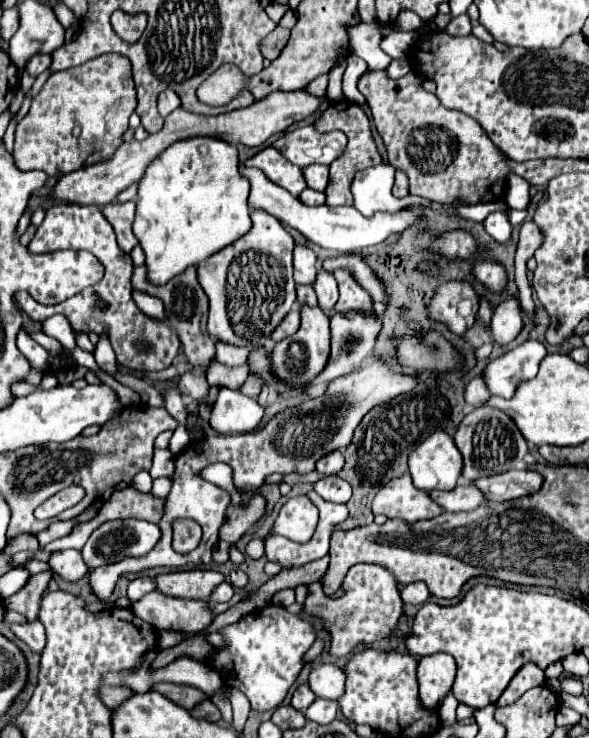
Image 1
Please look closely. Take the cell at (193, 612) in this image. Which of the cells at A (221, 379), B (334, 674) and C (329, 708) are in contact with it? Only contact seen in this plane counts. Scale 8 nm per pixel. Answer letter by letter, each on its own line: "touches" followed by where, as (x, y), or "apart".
A: apart
B: apart
C: apart

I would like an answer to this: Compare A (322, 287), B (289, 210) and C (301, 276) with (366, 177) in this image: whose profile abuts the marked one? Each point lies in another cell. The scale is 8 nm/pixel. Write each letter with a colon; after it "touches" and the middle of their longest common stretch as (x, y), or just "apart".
A: apart
B: touches (375, 213)
C: apart

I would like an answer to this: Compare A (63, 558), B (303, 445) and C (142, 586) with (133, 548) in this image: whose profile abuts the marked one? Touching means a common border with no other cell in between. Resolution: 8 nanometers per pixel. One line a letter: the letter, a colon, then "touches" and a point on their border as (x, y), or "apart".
A: touches (83, 560)
B: touches (133, 557)
C: apart

